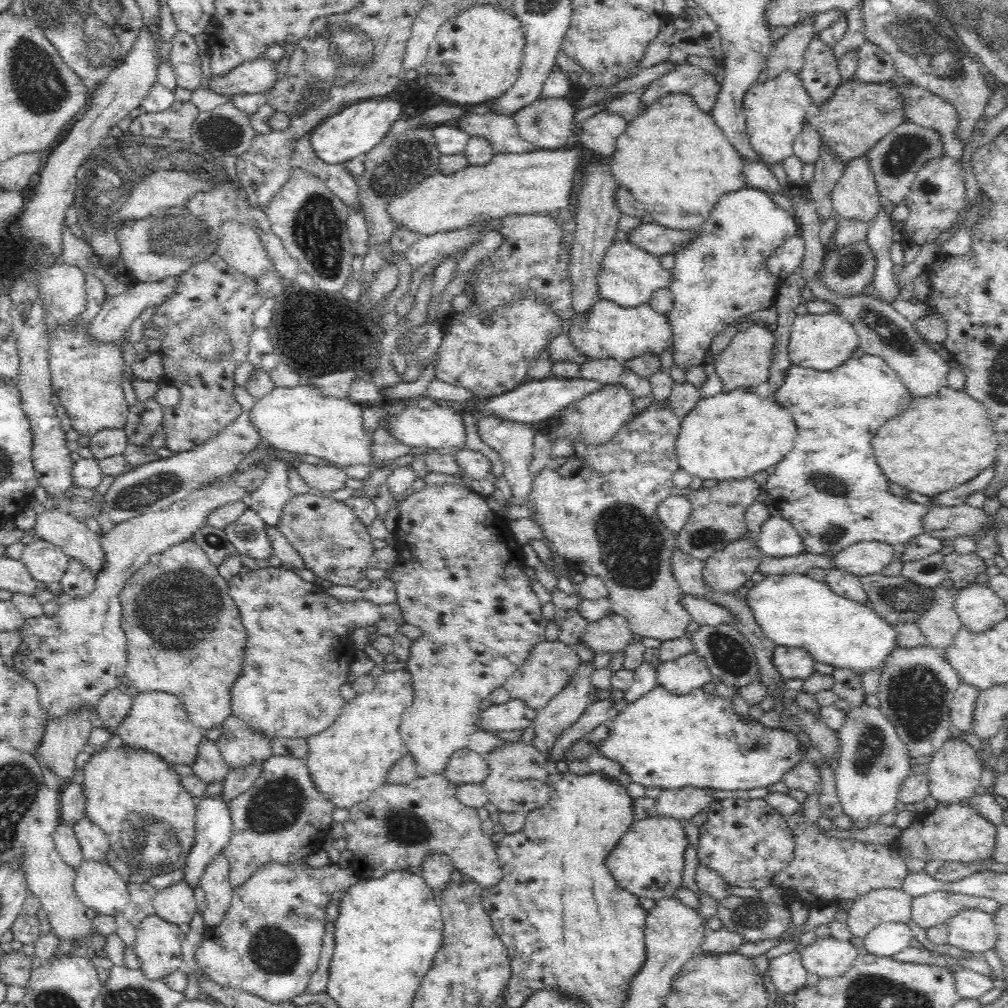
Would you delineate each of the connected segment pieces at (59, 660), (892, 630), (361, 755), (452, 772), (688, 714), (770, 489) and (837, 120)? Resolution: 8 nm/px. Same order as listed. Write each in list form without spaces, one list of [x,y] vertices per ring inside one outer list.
[[[255,463],[246,472],[220,478],[205,487],[193,490],[164,510],[142,514],[130,521],[116,524],[110,532],[103,535],[101,542],[105,556],[104,568],[96,576],[92,594],[84,598],[72,598],[70,602],[60,606],[60,610],[52,616],[42,614],[36,618],[25,619],[23,626],[19,629],[22,643],[12,656],[13,668],[37,687],[39,705],[43,708],[48,722],[62,718],[78,708],[90,708],[90,706],[95,708],[98,700],[108,693],[108,690],[120,686],[120,680],[125,676],[127,668],[127,638],[121,627],[122,605],[119,596],[128,578],[140,570],[140,567],[144,566],[153,554],[164,552],[171,546],[192,539],[200,528],[207,525],[208,514],[212,510],[228,502],[242,501],[248,494],[254,492],[268,475],[268,467]]]
[[[770,574],[766,576],[762,581],[754,583],[752,588],[747,592],[747,605],[753,610],[754,618],[758,623],[758,626],[764,631],[764,634],[773,640],[777,645],[787,647],[798,647],[807,650],[814,660],[824,664],[832,665],[834,668],[850,669],[856,671],[858,674],[864,674],[868,671],[882,672],[887,658],[898,647],[898,631],[893,624],[890,624],[887,620],[884,620],[877,612],[874,612],[871,607],[868,607],[863,602],[856,602],[855,600],[848,600],[843,596],[838,596],[830,590],[830,587],[823,581],[819,582],[808,578],[805,574]]]
[[[407,670],[385,672],[376,677],[371,691],[357,694],[347,701],[337,719],[326,730],[306,738],[306,766],[314,785],[336,808],[349,809],[367,801],[372,791],[386,783],[391,766],[407,754],[399,726],[401,716],[412,704],[413,698],[412,675]]]
[[[466,747],[452,754],[443,776],[457,785],[482,784],[488,772],[484,756]]]
[[[658,685],[642,698],[628,703],[609,725],[610,734],[602,742],[600,752],[607,759],[620,763],[623,772],[630,775],[631,782],[642,784],[646,789],[660,786],[662,789],[674,790],[692,786],[745,793],[752,788],[780,782],[786,772],[807,758],[794,733],[781,727],[766,728],[760,725],[759,720],[740,716],[736,714],[731,698],[720,697],[715,692],[704,692],[702,688],[677,695]]]
[[[858,348],[848,362],[834,370],[822,372],[793,364],[786,382],[772,396],[792,414],[798,434],[794,450],[776,466],[776,472],[768,476],[763,490],[772,496],[772,503],[780,508],[781,516],[799,533],[806,552],[833,557],[854,543],[876,541],[905,545],[915,536],[925,533],[923,520],[930,505],[890,493],[890,482],[874,458],[872,441],[882,422],[898,416],[912,402],[912,393],[884,358]]]
[[[852,79],[844,82],[834,90],[832,98],[818,106],[818,109],[817,115],[807,124],[816,128],[823,144],[828,145],[832,153],[836,153],[836,159],[840,159],[845,165],[852,162],[852,158],[867,154],[886,134],[908,121],[904,99],[896,83],[892,81],[865,83]]]

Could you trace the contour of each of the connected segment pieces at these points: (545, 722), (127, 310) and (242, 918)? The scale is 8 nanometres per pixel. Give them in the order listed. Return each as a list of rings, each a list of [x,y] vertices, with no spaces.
[[[583,663],[577,671],[577,674],[572,676],[572,680],[564,686],[564,690],[559,692],[550,702],[544,707],[540,708],[536,713],[536,718],[533,720],[532,727],[536,736],[532,738],[531,743],[542,753],[550,753],[556,739],[562,734],[562,731],[569,726],[572,726],[581,714],[584,714],[588,704],[588,699],[591,692],[594,692],[594,686],[590,680],[592,673],[596,670],[596,665],[592,663]]]
[[[172,276],[156,282],[140,282],[137,285],[129,286],[127,291],[112,297],[109,302],[105,302],[101,306],[100,312],[89,323],[87,328],[89,340],[104,344],[104,342],[114,342],[127,335],[132,320],[138,318],[144,308],[155,309],[161,302],[164,302],[177,289],[178,279],[179,276]]]
[[[269,863],[263,870],[254,874],[241,888],[233,893],[233,900],[219,926],[207,929],[204,941],[196,950],[195,961],[203,974],[220,986],[234,987],[250,994],[260,996],[272,1004],[293,1001],[305,992],[312,974],[320,962],[323,950],[323,937],[327,922],[327,906],[334,892],[346,892],[359,879],[350,868],[336,865],[322,868],[308,864],[280,865]]]

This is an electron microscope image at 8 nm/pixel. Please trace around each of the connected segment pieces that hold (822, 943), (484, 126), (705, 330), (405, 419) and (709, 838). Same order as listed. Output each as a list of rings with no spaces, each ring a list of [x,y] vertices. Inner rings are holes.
[[[818,937],[814,944],[803,949],[801,961],[804,968],[820,979],[846,974],[859,955],[859,950],[849,941],[837,940],[833,937]]]
[[[493,112],[485,114],[464,114],[464,118],[452,120],[450,124],[466,131],[471,137],[485,138],[496,153],[534,152],[538,147],[522,138],[518,125],[512,116],[498,116]]]
[[[746,187],[724,194],[720,202],[716,202],[708,220],[697,231],[697,237],[674,253],[675,264],[671,269],[672,282],[669,286],[673,294],[673,307],[669,314],[669,323],[673,334],[675,366],[682,370],[688,370],[690,366],[700,366],[713,338],[724,327],[740,316],[764,310],[774,304],[779,280],[765,269],[765,262],[786,239],[798,234],[800,224],[797,218],[774,202],[770,193]]]
[[[440,406],[430,407],[428,410],[407,408],[393,416],[382,416],[381,421],[391,420],[389,431],[400,443],[408,447],[429,449],[465,449],[466,432],[462,416],[452,408]]]
[[[726,798],[714,800],[706,813],[706,822],[699,826],[697,857],[700,864],[723,876],[728,885],[738,886],[738,888],[765,889],[792,862],[795,848],[794,835],[786,823],[786,818],[774,810],[766,799]]]

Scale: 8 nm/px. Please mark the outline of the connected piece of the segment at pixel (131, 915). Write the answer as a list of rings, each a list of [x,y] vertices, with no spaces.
[[[148,880],[143,884],[128,884],[130,903],[123,916],[130,921],[136,929],[148,916],[155,915],[154,898],[159,892],[149,884]]]

